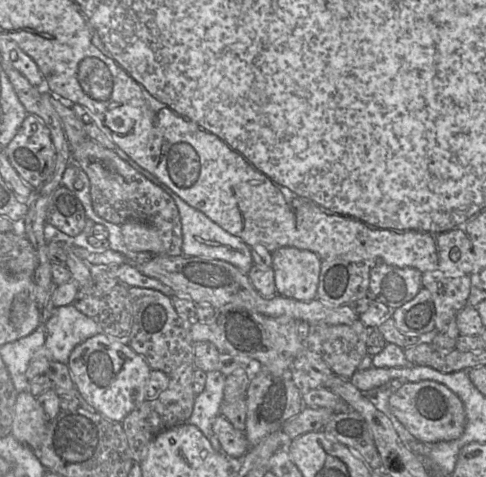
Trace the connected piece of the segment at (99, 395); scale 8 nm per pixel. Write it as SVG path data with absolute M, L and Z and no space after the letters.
M104 333L77 345L67 364L80 398L104 417L122 422L147 400L147 385L151 368L124 340L114 340Z

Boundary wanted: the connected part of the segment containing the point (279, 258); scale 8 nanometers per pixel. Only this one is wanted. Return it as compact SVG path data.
M282 247L272 253L272 269L278 295L298 301L317 298L321 259L309 250Z

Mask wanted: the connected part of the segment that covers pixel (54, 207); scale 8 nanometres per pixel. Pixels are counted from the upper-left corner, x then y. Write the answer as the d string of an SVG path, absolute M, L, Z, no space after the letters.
M60 185L53 193L45 222L70 237L78 236L86 224L84 207L77 196Z

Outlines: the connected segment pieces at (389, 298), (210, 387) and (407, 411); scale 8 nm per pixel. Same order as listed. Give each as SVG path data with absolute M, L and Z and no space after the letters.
M385 263L371 265L368 292L373 301L395 310L412 300L422 288L422 272Z
M219 371L206 372L205 389L196 396L192 415L187 422L196 426L207 439L214 435L212 424L221 414L226 378Z
M433 380L398 384L386 401L386 410L416 440L425 444L458 439L466 425L466 414L461 399L447 386Z

